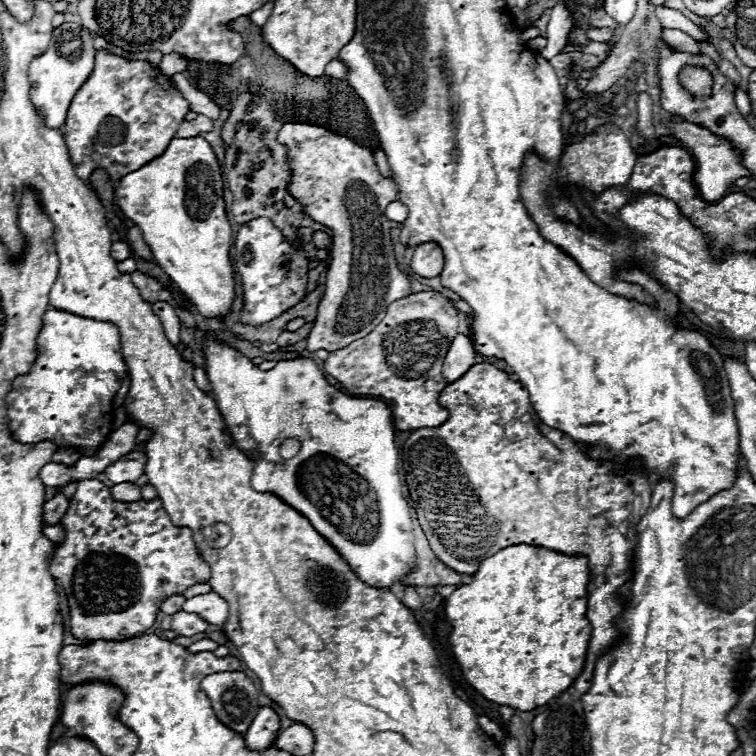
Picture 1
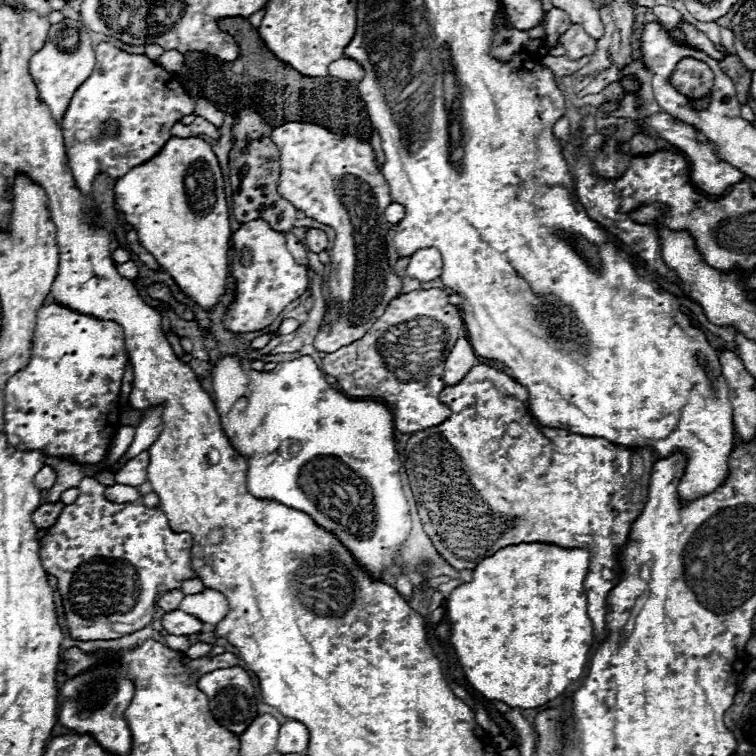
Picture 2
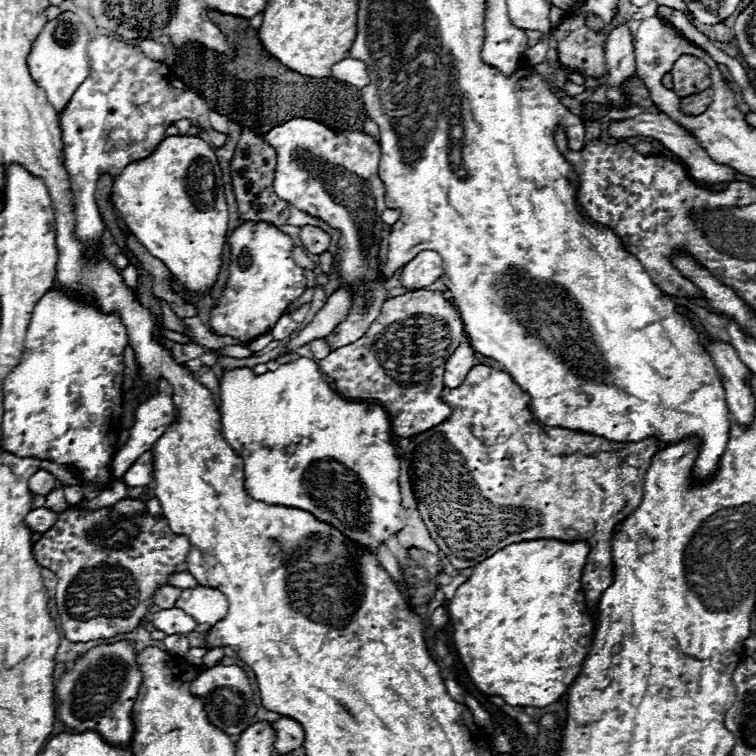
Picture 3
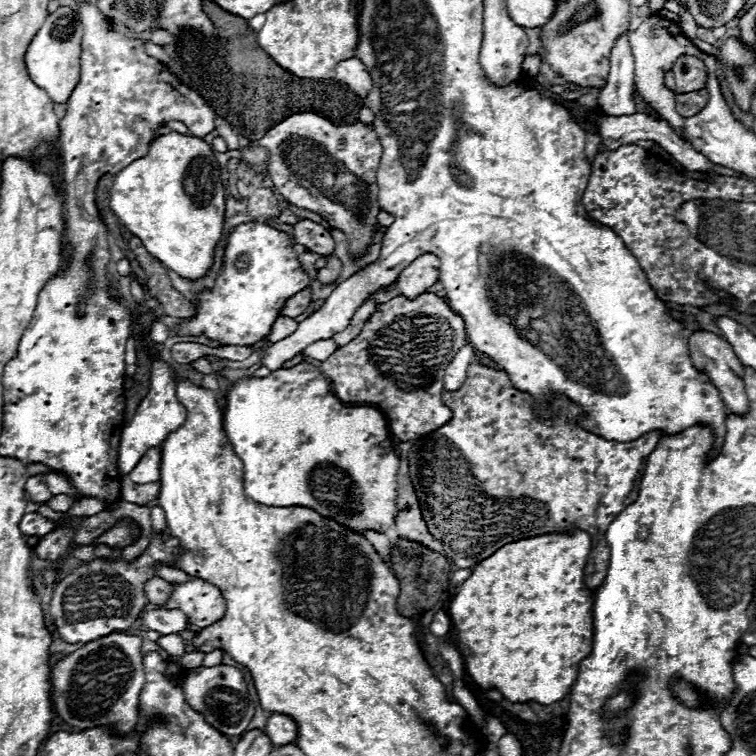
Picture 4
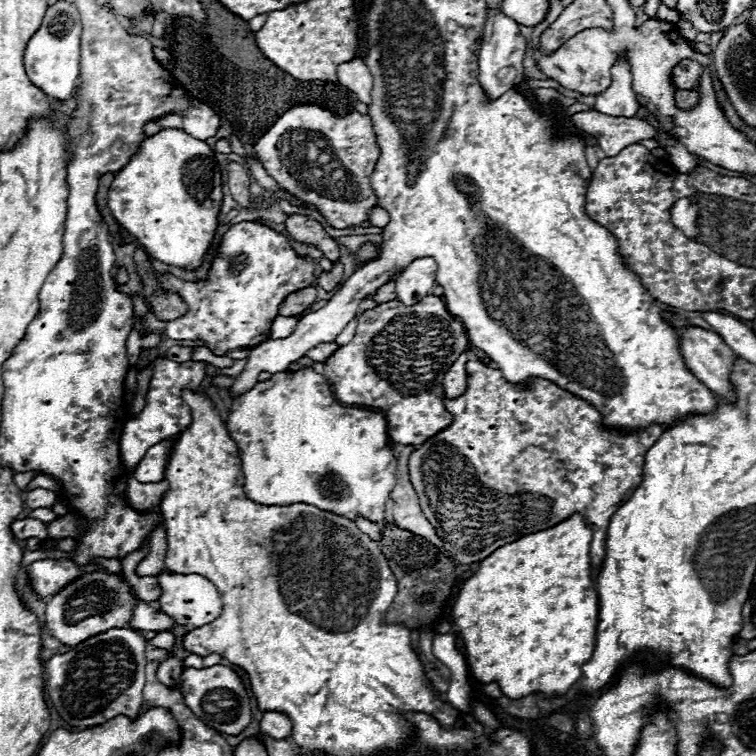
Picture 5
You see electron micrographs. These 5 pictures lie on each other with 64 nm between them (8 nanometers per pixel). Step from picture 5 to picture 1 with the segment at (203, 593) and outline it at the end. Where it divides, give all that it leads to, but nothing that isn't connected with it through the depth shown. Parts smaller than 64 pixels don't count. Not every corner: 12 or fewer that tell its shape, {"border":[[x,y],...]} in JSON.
{"border":[[214,592],[186,600],[182,610],[218,628],[230,608]]}

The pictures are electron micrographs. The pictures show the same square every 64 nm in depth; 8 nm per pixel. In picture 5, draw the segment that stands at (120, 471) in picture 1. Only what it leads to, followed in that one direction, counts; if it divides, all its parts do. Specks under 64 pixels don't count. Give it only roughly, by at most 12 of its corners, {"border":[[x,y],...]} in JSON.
{"border":[[174,438],[152,446],[132,472],[138,482],[164,480]]}

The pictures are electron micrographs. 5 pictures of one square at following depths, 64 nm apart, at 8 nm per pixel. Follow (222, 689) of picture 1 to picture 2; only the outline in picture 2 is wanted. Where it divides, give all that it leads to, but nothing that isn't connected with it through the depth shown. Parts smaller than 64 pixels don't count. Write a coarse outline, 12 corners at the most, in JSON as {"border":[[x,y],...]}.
{"border":[[240,666],[204,674],[210,712],[234,734],[258,716],[256,688]]}

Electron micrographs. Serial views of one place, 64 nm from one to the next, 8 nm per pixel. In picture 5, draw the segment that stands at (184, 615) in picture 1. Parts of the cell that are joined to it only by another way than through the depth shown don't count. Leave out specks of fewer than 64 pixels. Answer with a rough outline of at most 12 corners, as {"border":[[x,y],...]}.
{"border":[[138,602],[130,626],[136,630],[168,632],[176,620]]}

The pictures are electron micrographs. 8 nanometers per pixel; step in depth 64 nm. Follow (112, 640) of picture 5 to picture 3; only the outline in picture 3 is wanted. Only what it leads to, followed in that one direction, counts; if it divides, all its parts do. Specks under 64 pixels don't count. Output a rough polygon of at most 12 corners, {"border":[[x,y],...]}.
{"border":[[130,642],[60,676],[56,714],[128,746],[142,674]]}

